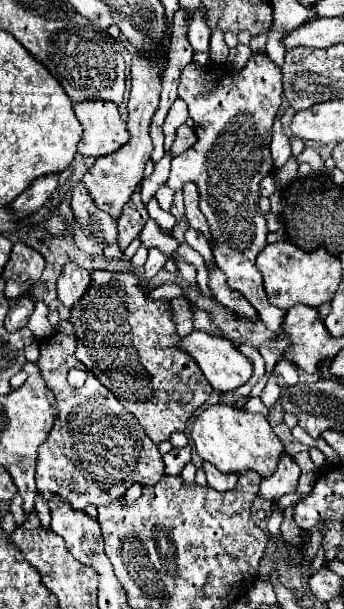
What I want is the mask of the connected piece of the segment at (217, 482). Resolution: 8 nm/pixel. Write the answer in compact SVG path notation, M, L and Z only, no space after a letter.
M203 464L203 470L207 474L207 484L213 488L213 490L219 490L219 492L227 492L227 490L233 490L235 484L237 484L237 476L235 474L223 474L219 472L213 464Z

